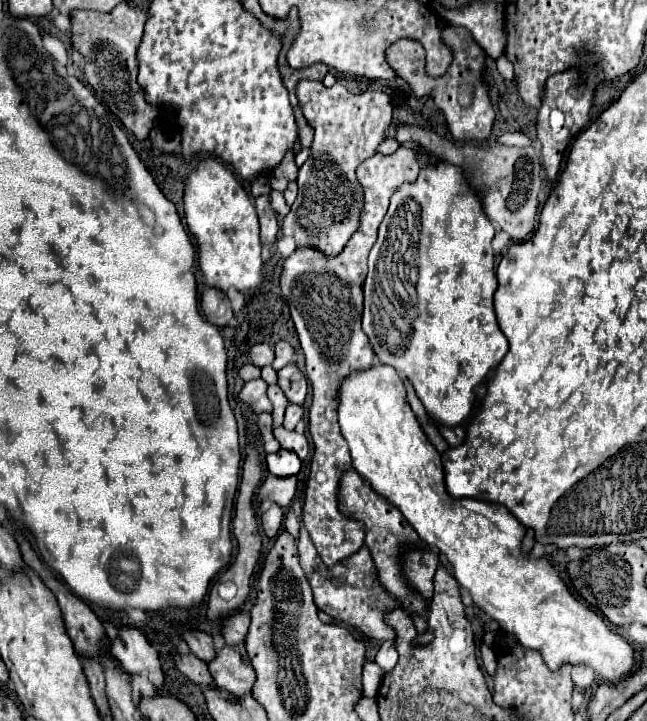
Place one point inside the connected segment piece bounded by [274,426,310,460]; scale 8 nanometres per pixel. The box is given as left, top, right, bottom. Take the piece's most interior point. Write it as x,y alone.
292,441

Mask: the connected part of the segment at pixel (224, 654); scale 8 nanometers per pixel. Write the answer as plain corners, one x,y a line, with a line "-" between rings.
224,646
216,650
214,660
208,662
208,670
212,672
214,684
218,688
230,690
234,696
250,694
256,674
250,670
248,654
244,652
244,646

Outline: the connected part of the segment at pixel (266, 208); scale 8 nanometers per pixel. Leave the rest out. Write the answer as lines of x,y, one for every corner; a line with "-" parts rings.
262,194
262,196
256,198
256,210
258,210
258,218
260,218
262,242
272,246
276,242
276,234
278,234
278,220
276,220
276,214
270,206
268,194

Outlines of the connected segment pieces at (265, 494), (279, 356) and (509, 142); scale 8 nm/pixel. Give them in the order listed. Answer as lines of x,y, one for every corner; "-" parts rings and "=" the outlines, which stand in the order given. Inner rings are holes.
268,476
258,490
258,498
260,500
272,500
274,504
288,508
296,496
296,490
298,490
298,478
296,476
290,476
290,478
=
278,342
278,344
274,346
274,354
276,354
276,358
274,358
274,362
272,362
272,368
274,368
274,370
284,368
284,366
290,364
292,358
294,358
294,350
292,350
292,346
290,346
288,342
=
520,132
500,134
500,136
496,138
496,142
504,144
504,146
530,146
530,144
532,144
532,142
530,142
530,138
528,138
528,136
524,136
524,134
520,134

